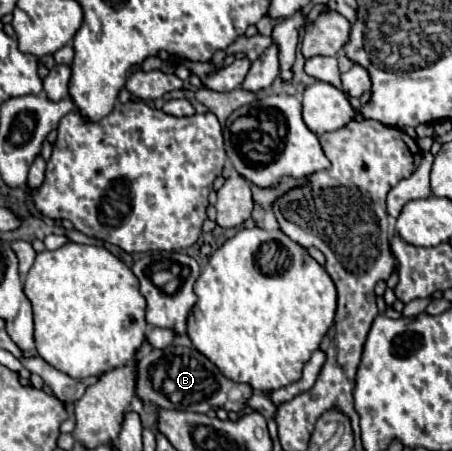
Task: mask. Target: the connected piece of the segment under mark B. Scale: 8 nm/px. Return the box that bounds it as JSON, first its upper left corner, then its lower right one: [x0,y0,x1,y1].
[137,345,253,413]

